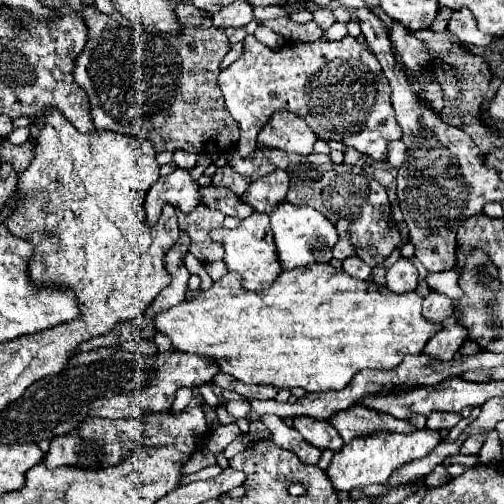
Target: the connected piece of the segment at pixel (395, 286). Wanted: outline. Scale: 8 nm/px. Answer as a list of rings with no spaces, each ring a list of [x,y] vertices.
[[[398,258],[394,266],[386,272],[386,288],[392,292],[408,292],[414,290],[418,284],[418,270],[410,258]]]

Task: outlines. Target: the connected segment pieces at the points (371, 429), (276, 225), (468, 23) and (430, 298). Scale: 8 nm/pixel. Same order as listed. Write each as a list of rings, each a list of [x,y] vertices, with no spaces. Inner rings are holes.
[[[354,406],[354,408],[348,408],[346,412],[338,412],[338,416],[330,418],[330,422],[338,430],[344,442],[370,436],[378,430],[390,430],[390,432],[402,432],[402,434],[410,434],[412,430],[416,430],[408,420],[398,420],[398,418],[392,418],[390,414],[380,414],[366,406]]]
[[[284,200],[282,204],[278,204],[278,208],[274,208],[270,218],[272,218],[272,230],[274,230],[278,258],[280,258],[284,270],[308,266],[314,262],[328,262],[332,258],[332,248],[338,242],[338,234],[336,234],[334,226],[330,224],[330,220],[326,220],[326,216],[320,214],[318,210],[314,210],[306,204],[294,206],[288,200]]]
[[[464,8],[462,12],[452,12],[448,28],[458,36],[464,46],[488,46],[494,40],[494,36],[486,36],[478,30],[474,16],[470,16],[470,12],[466,12]]]
[[[430,290],[430,294],[424,298],[424,310],[422,312],[426,312],[428,320],[442,322],[452,312],[452,300],[438,290]]]

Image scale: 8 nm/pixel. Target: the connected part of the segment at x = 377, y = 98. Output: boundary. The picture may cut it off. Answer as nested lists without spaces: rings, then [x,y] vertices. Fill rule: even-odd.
[[[248,35],[244,38],[244,48],[246,52],[242,54],[242,58],[222,70],[218,78],[226,108],[230,110],[234,120],[238,120],[240,126],[238,150],[242,152],[242,156],[248,156],[256,148],[258,130],[276,110],[288,110],[302,116],[314,130],[314,134],[318,134],[322,140],[338,140],[366,156],[372,156],[374,160],[386,158],[388,142],[398,140],[402,136],[400,124],[396,122],[394,108],[390,104],[390,86],[386,84],[382,68],[374,52],[370,52],[370,48],[366,46],[366,42],[358,42],[356,38],[346,36],[334,42],[286,42],[280,50],[270,50],[254,36]]]

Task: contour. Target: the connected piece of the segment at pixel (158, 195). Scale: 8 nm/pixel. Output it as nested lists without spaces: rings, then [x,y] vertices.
[[[176,168],[172,174],[162,176],[158,182],[152,184],[146,200],[144,200],[144,216],[148,224],[156,224],[162,206],[174,204],[182,212],[190,212],[200,200],[198,200],[200,184],[192,180],[190,172],[186,168]]]

